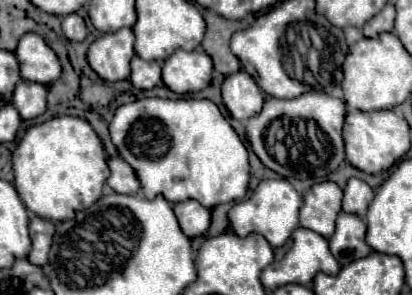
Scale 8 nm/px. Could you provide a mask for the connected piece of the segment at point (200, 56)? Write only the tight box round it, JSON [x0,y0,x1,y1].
[163,50,213,94]

